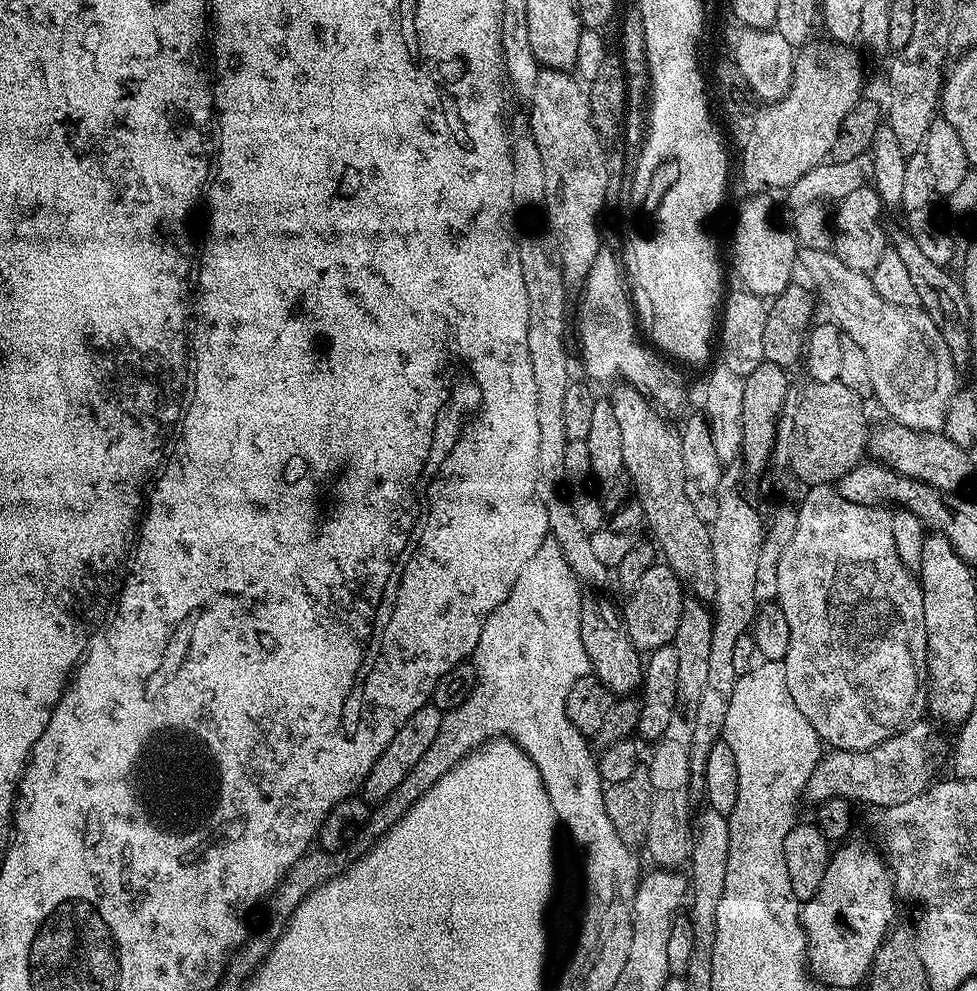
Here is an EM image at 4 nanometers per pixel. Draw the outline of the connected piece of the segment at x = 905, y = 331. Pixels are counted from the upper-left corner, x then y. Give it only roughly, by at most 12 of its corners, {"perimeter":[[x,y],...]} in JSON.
{"perimeter":[[803,249],[841,333],[895,423],[936,434],[958,391],[938,326],[869,273]]}

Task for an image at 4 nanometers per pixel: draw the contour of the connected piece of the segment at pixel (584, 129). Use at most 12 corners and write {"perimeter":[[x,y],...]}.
{"perimeter":[[541,67],[531,140],[569,285],[602,251],[608,160],[585,85]]}

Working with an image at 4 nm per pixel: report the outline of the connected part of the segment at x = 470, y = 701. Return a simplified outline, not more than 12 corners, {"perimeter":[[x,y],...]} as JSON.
{"perimeter":[[544,540],[489,614],[478,681],[382,806],[384,835],[507,738],[549,796],[599,776],[566,714],[582,585]]}

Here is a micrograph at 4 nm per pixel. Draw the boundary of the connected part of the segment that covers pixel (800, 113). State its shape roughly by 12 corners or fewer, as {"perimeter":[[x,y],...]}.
{"perimeter":[[840,46],[795,57],[789,92],[744,144],[752,194],[786,190],[829,159],[862,99]]}

